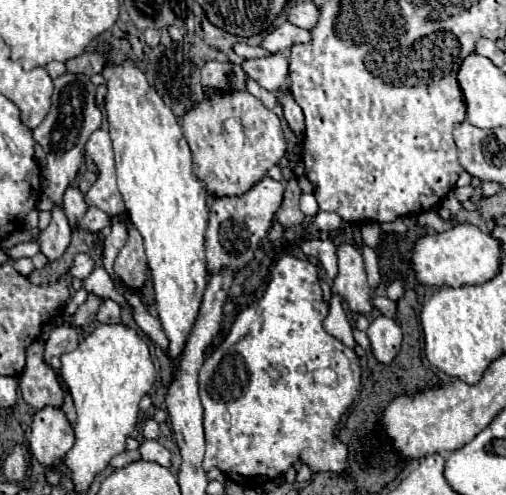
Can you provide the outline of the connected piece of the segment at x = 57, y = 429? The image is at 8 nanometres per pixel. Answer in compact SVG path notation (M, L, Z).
M46 406L36 412L32 420L30 450L32 456L46 468L64 460L74 444L74 430L60 408Z

